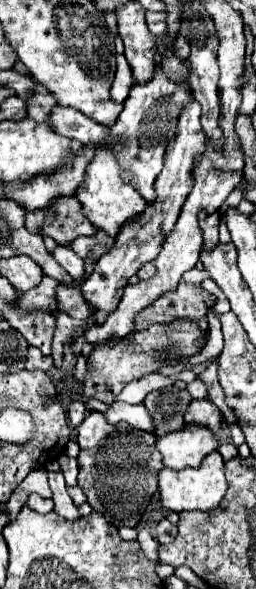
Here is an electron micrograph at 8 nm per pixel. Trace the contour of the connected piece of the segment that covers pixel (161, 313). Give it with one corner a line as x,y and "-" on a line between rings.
180,284
174,292
160,296
154,304
140,310
134,318
134,330
144,330
150,324
170,324
176,318
196,320
200,330
208,334
208,322
206,322
206,298
210,294
202,286
188,286

